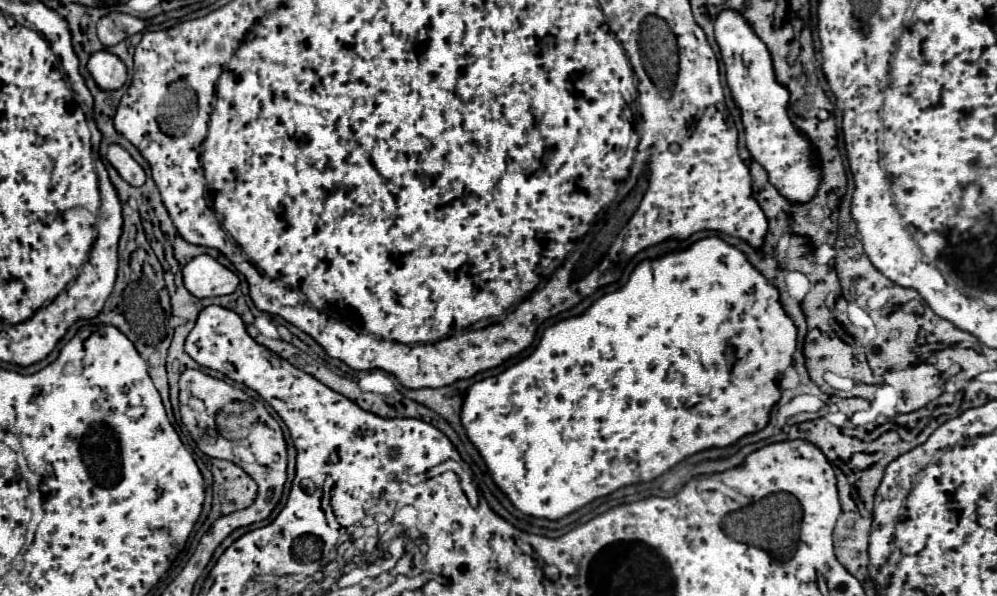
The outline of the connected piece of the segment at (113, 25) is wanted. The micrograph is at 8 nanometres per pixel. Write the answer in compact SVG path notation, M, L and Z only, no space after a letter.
M113 12L113 14L107 14L99 20L97 36L103 42L103 46L109 48L109 46L115 46L121 40L125 40L125 38L137 34L137 32L143 32L145 28L147 28L145 20L129 16L129 14Z

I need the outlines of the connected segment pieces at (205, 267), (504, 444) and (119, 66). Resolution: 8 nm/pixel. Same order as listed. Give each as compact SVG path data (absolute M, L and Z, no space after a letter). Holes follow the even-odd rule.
M203 254L183 266L183 284L195 298L209 298L235 292L239 278L215 258Z
M707 236L695 240L685 250L675 250L659 258L639 262L631 272L627 284L623 284L619 290L601 296L581 316L577 318L573 316L549 326L543 332L533 354L509 366L499 376L483 378L471 384L463 396L461 424L467 430L471 444L485 460L485 466L489 468L493 482L519 512L535 518L559 520L583 508L585 504L603 498L623 486L651 482L661 474L669 472L681 460L697 452L709 448L727 448L733 446L743 436L763 430L769 424L771 408L781 398L779 382L783 378L783 372L789 366L793 366L795 348L797 348L797 328L781 306L779 290L759 270L755 270L749 264L749 260L741 250L723 242L717 236ZM727 346L733 348L731 368L727 368Z
M95 52L87 64L87 70L89 74L93 76L95 84L101 88L101 90L119 90L125 80L127 80L127 70L125 70L125 64L109 54L109 52Z

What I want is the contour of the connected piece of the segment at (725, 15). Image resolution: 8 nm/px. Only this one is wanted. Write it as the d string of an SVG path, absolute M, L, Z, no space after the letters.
M723 10L715 22L715 40L721 50L721 60L725 64L725 78L731 90L735 106L741 110L741 122L745 128L747 150L769 174L769 182L787 198L797 202L807 202L817 190L817 180L821 172L815 168L817 158L809 140L805 140L787 116L789 92L775 82L771 56L765 44L749 28L739 12Z

